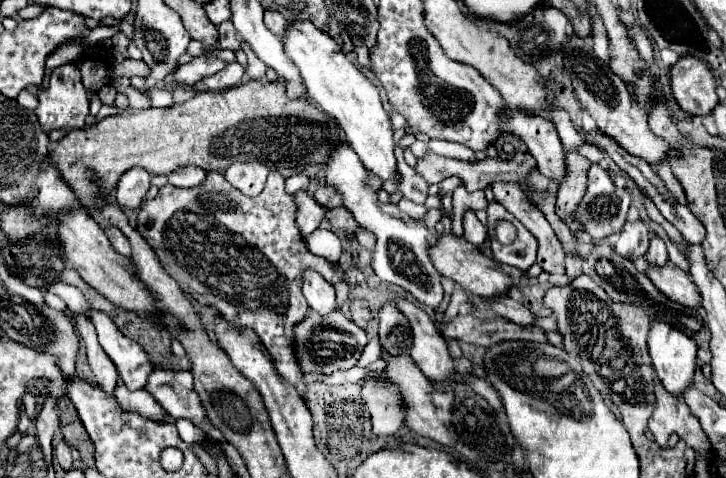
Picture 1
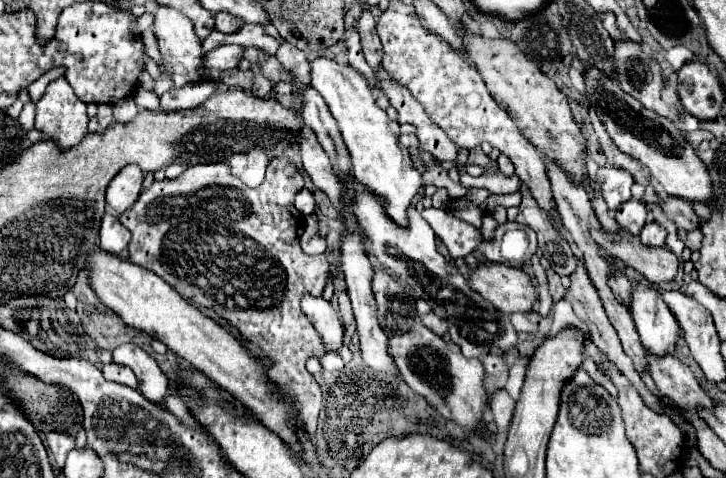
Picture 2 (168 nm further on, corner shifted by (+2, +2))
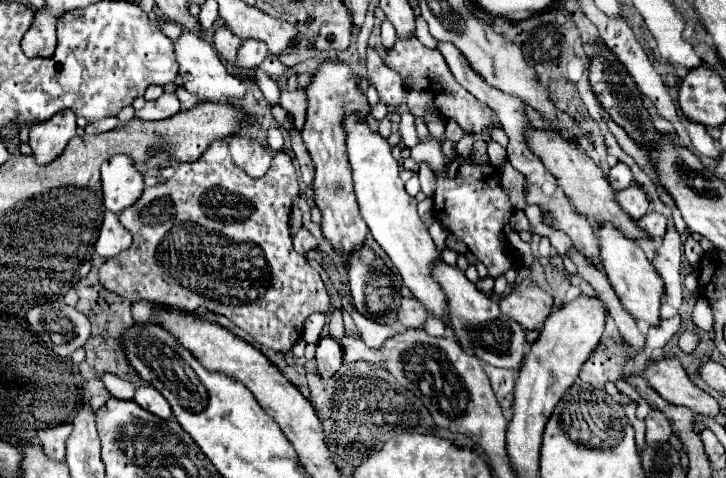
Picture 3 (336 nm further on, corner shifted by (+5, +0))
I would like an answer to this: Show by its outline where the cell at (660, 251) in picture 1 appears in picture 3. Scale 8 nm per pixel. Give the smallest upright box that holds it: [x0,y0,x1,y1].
[638,212,666,238]

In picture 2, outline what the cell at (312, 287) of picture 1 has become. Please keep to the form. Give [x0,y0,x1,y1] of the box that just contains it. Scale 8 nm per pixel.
[301,294,343,350]

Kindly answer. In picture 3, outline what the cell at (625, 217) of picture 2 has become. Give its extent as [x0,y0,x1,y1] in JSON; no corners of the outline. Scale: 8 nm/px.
[616,184,648,218]

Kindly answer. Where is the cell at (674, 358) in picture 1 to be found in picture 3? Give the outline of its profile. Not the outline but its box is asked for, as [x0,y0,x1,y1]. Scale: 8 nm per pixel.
[596,224,664,326]

